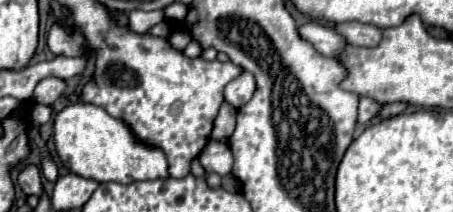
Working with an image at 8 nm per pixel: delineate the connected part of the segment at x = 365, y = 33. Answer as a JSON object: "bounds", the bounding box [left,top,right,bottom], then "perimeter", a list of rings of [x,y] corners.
{"bounds":[336,22,382,48],"perimeter":[[[346,22],[336,26],[336,30],[348,40],[352,46],[364,46],[364,48],[376,48],[382,42],[382,28],[360,24],[360,22]]]}

